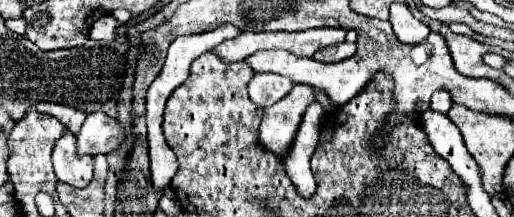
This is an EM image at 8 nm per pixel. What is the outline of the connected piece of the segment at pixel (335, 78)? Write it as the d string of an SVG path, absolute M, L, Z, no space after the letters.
M368 41L368 45L358 45L358 53L356 55L354 53L356 53L356 43L338 43L338 45L316 51L312 55L316 61L296 57L288 51L260 51L260 53L254 53L252 57L248 57L246 63L254 69L254 73L278 73L278 75L290 77L294 83L306 83L310 87L324 89L324 93L328 93L330 101L336 107L342 107L352 97L356 97L356 93L360 93L366 87L366 83L370 81L370 77L374 75L374 71L372 71L372 41Z

